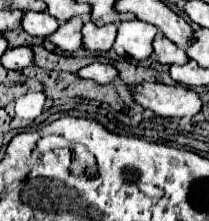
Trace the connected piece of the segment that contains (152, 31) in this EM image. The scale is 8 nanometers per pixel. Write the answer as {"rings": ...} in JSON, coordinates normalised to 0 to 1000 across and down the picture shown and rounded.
{"rings":[[[665,86],[646,95],[589,95],[569,104],[560,176],[550,176],[550,240],[579,258],[627,258],[656,276],[703,267],[732,240],[732,176],[751,158],[751,131],[732,113],[703,113]]]}

